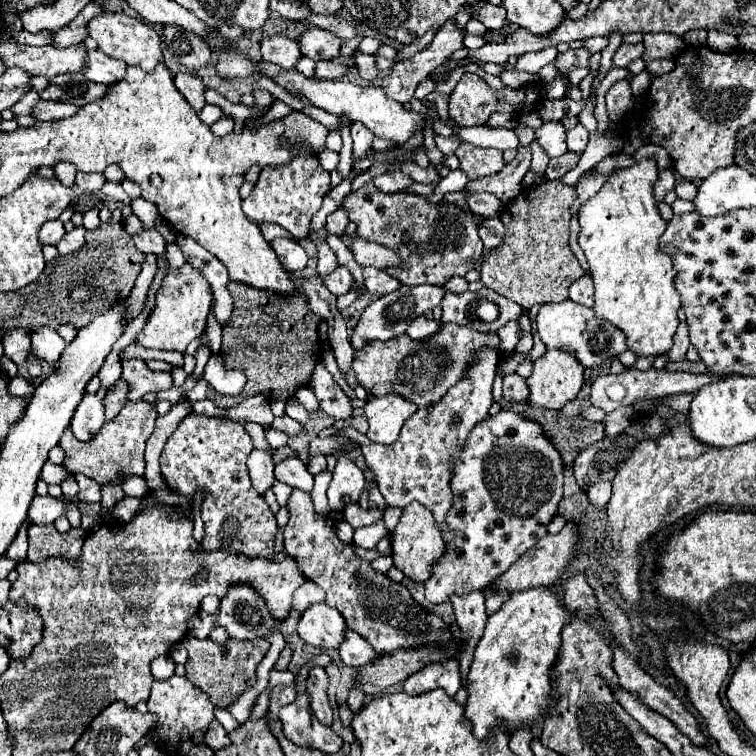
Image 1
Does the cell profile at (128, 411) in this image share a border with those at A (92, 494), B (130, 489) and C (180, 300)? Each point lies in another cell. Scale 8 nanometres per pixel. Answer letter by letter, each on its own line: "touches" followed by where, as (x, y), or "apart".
A: touches (88, 477)
B: touches (134, 474)
C: apart

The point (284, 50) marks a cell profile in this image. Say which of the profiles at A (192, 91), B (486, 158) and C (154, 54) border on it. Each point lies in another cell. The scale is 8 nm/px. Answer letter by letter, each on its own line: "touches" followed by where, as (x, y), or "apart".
A: apart
B: apart
C: apart

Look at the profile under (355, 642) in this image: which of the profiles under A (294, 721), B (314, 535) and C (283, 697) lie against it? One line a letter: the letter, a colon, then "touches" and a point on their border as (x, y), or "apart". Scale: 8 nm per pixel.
A: apart
B: touches (364, 639)
C: apart

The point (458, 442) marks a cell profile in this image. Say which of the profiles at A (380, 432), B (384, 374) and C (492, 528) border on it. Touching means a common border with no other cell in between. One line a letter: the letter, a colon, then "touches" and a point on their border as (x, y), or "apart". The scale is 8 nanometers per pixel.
A: touches (396, 438)
B: touches (462, 378)
C: touches (451, 481)

